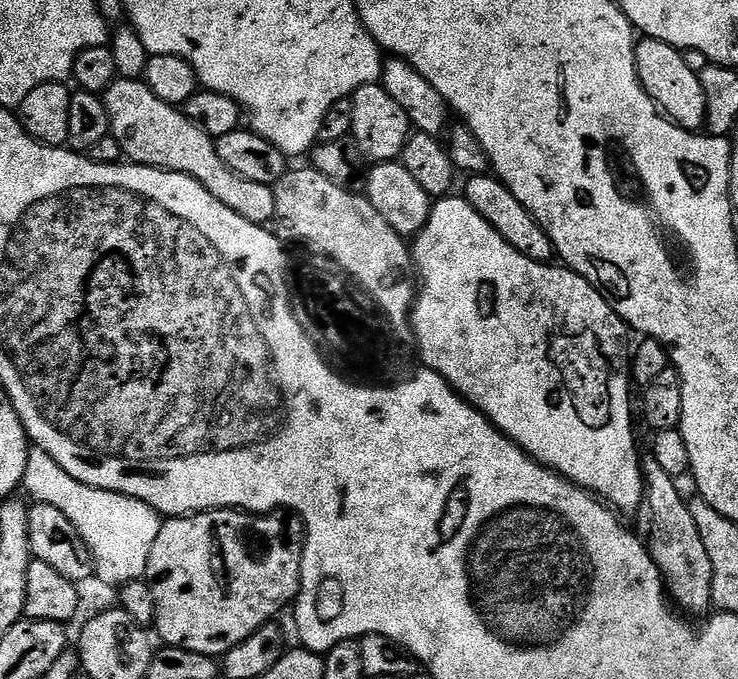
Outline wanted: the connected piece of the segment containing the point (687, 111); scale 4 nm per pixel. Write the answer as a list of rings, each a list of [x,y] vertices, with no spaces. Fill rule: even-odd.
[[[647,38],[641,39],[636,46],[636,69],[638,70],[638,78],[646,90],[646,94],[651,100],[656,101],[656,107],[659,108],[668,119],[674,121],[679,128],[700,130],[705,127],[706,94],[702,94],[700,74],[694,70],[690,70],[690,66],[686,66],[684,53],[681,49],[670,46],[666,42],[658,42],[657,40],[649,40]]]

